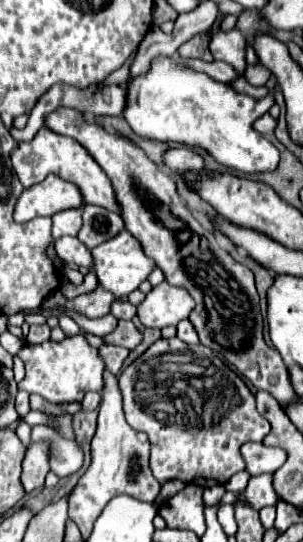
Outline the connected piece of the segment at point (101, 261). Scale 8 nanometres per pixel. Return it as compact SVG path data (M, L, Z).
M121 231L117 237L91 249L91 257L93 257L91 271L97 275L99 287L113 293L115 297L127 297L131 291L139 287L141 281L147 279L147 275L155 267L155 263L143 253L141 243L129 231Z

